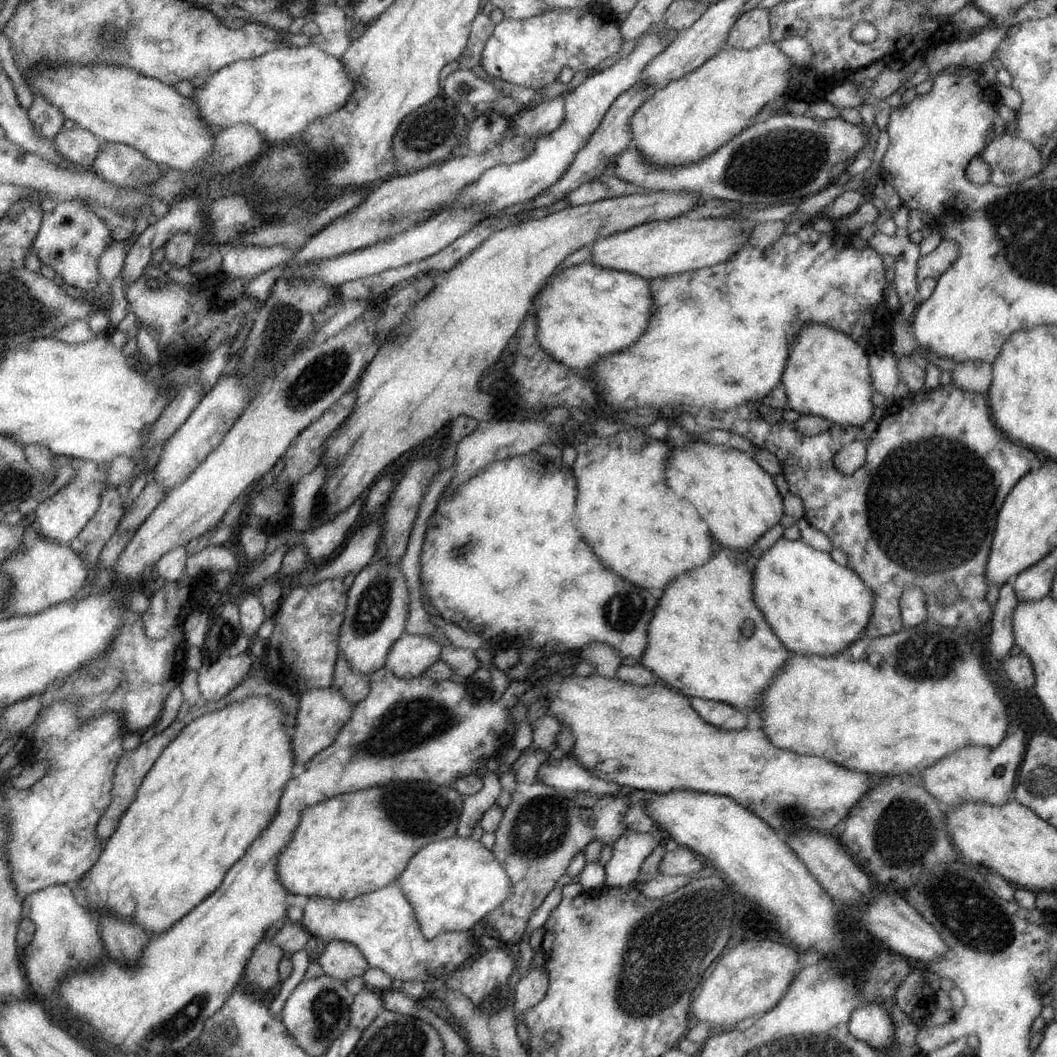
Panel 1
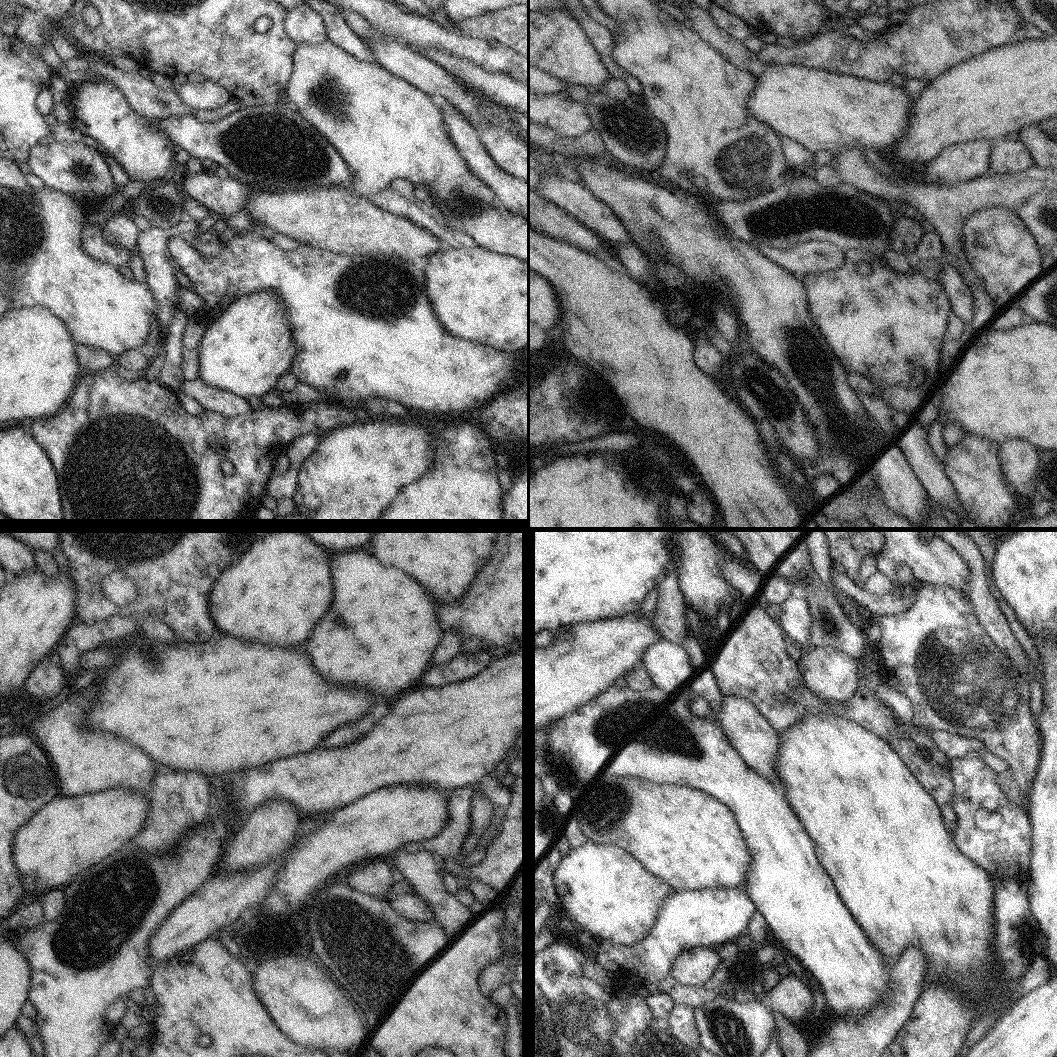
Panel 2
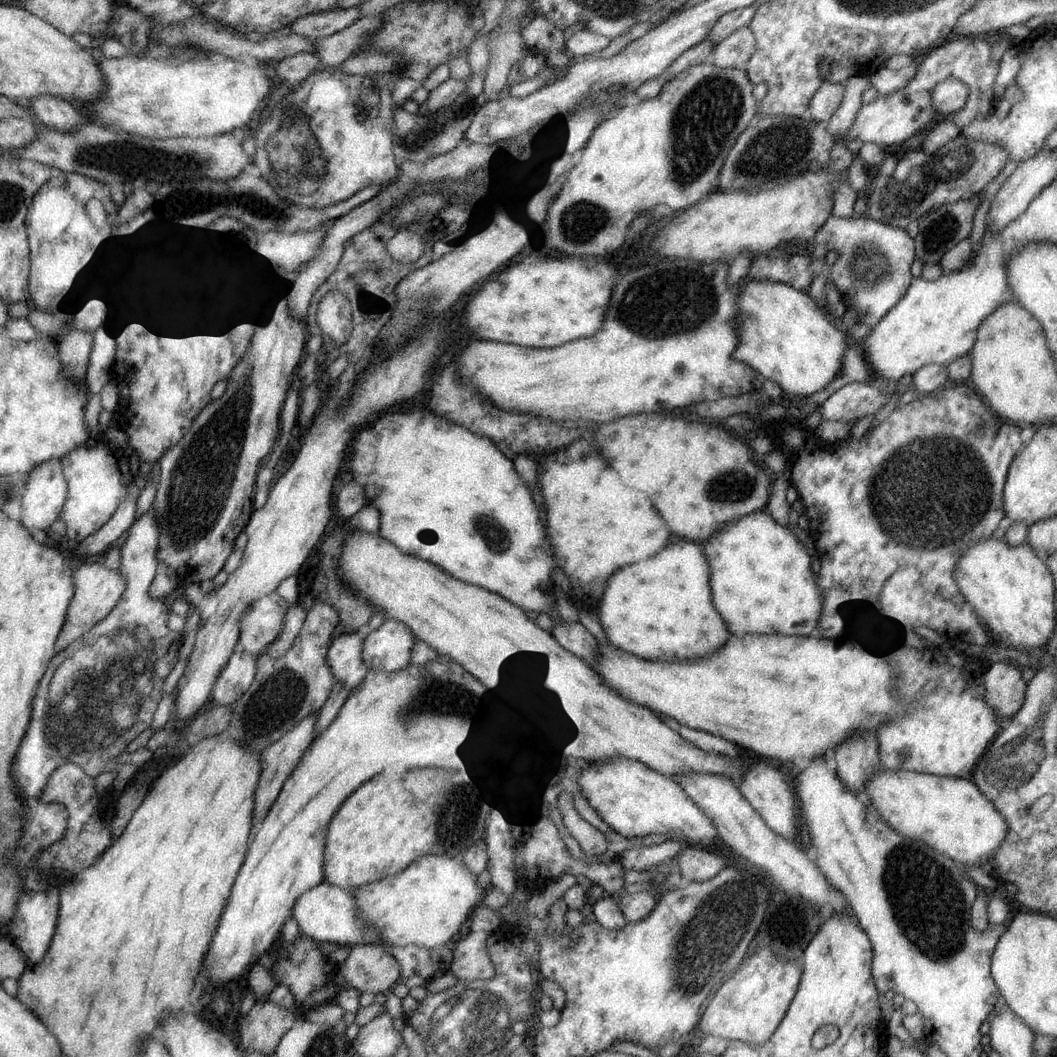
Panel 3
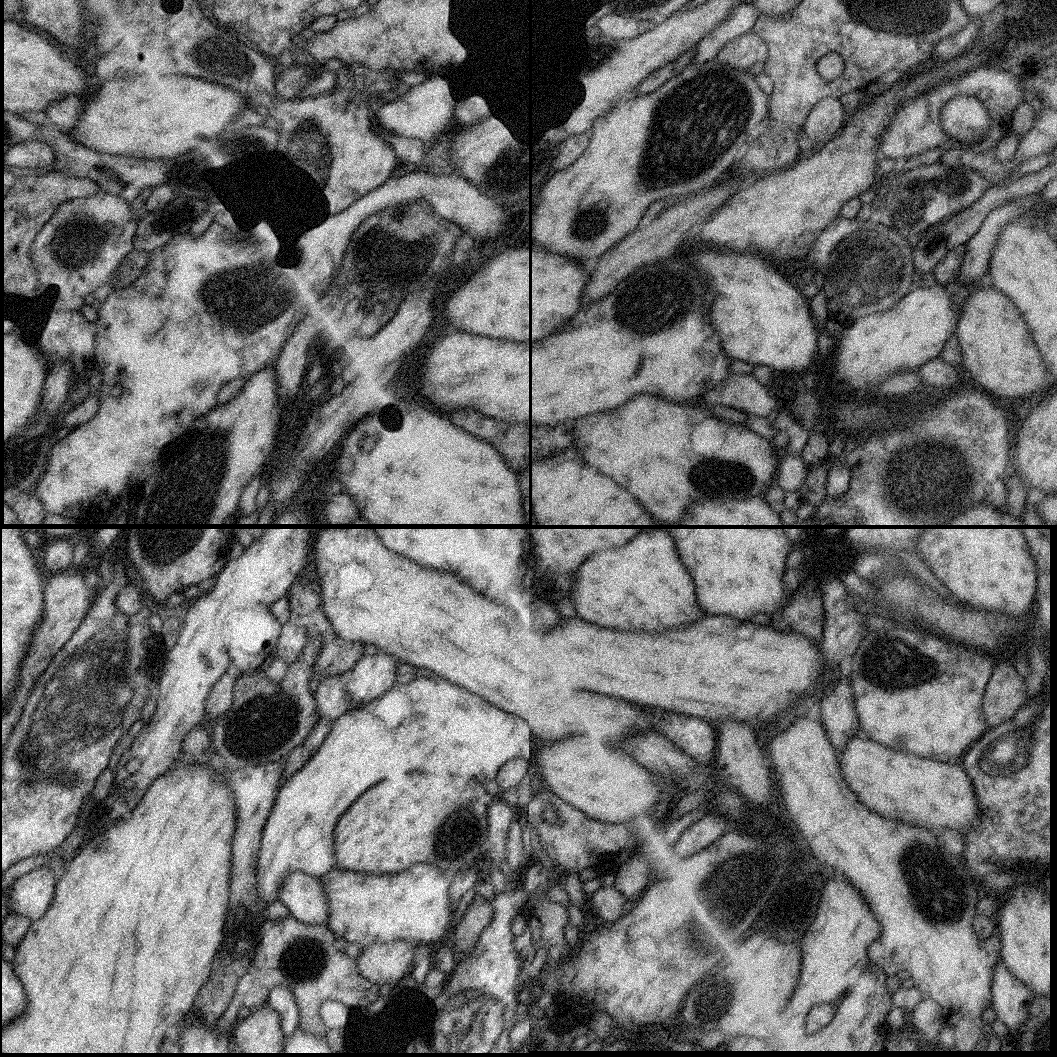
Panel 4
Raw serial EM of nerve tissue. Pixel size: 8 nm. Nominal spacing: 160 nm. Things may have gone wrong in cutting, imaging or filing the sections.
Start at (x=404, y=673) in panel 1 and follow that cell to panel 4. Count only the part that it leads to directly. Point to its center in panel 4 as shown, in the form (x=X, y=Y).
(x=370, y=677)

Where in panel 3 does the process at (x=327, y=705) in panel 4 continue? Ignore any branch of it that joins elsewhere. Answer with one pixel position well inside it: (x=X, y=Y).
(x=345, y=654)

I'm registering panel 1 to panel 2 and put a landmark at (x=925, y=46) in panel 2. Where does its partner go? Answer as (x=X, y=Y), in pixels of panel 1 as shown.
(x=145, y=35)

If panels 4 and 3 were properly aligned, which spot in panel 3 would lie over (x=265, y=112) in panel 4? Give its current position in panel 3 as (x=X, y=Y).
(x=250, y=109)

